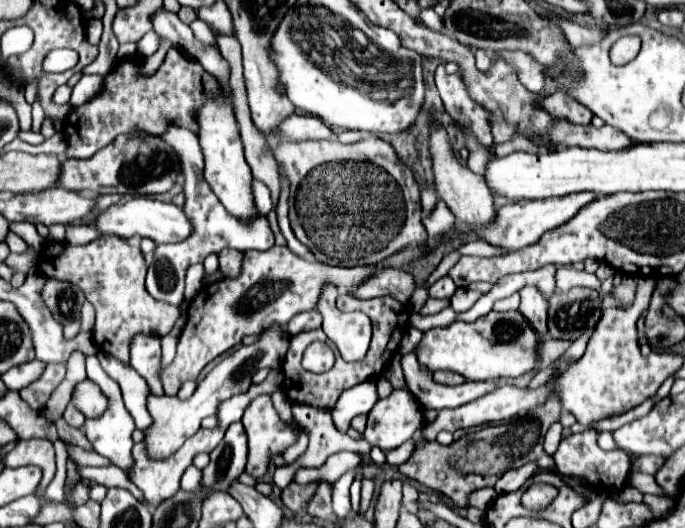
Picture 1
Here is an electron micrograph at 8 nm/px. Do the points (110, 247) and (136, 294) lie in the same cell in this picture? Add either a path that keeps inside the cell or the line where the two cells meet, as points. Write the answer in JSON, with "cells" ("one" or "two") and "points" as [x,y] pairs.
{"cells":"one","points":[[112,275]]}

